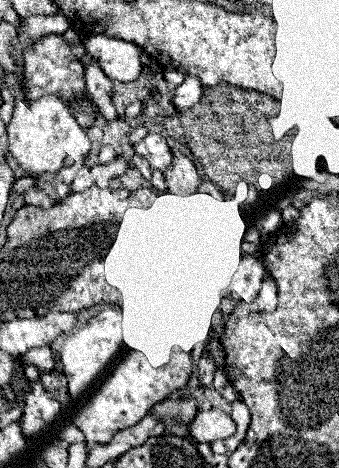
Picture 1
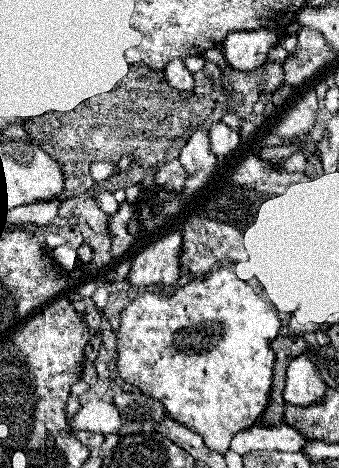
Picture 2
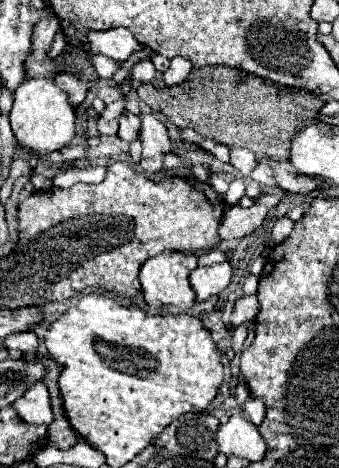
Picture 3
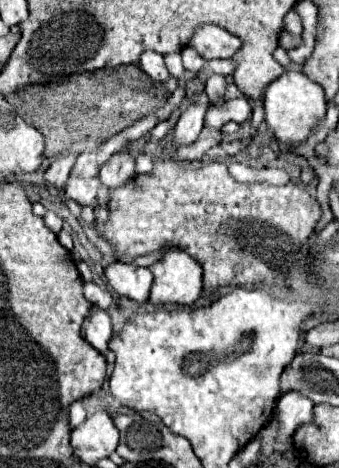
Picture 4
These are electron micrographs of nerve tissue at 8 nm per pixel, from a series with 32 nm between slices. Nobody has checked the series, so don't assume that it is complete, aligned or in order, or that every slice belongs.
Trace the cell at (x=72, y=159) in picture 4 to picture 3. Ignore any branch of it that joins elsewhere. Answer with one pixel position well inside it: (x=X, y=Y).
(x=289, y=182)

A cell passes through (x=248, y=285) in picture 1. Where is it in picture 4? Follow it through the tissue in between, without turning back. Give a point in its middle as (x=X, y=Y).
(x=100, y=331)

